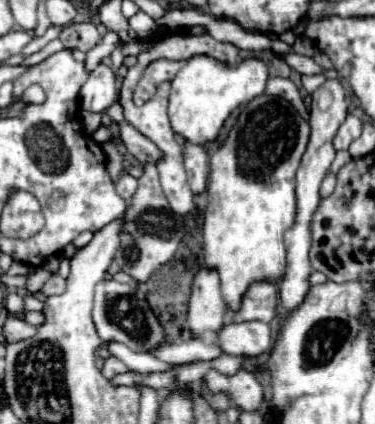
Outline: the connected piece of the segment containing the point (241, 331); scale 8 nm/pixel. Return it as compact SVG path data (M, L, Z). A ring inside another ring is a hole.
M266 322L224 324L218 334L218 344L226 354L254 358L272 348L272 330Z

